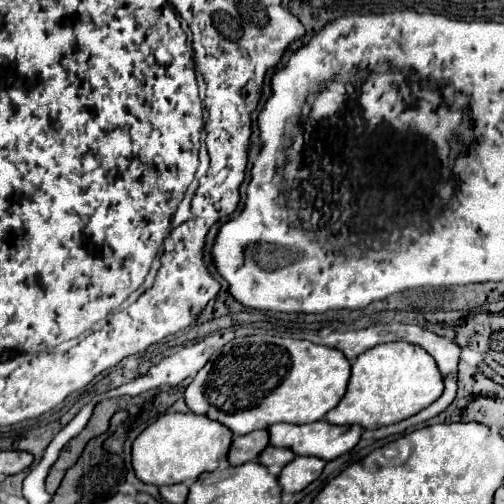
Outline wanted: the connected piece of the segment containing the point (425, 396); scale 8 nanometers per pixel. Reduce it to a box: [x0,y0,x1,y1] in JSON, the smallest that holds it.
[327,342,443,428]

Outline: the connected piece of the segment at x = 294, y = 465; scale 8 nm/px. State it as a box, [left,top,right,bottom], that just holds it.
[279,456,325,492]

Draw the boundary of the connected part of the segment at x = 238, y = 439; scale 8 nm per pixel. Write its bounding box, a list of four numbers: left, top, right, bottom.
[227,430,269,466]

